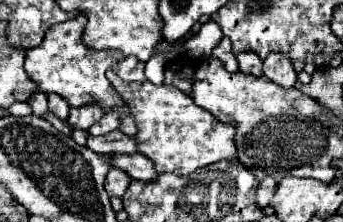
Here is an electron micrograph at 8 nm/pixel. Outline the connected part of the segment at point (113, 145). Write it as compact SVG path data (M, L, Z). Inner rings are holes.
M118 129L106 133L104 137L92 137L92 135L88 135L86 147L90 147L96 153L102 153L102 155L104 153L108 153L108 155L112 155L112 153L128 153L128 155L136 153L134 139L122 135Z

